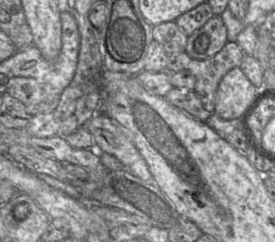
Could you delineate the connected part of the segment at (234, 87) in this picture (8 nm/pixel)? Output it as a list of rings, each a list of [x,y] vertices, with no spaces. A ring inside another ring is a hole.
[[[235,67],[219,83],[213,113],[224,120],[239,119],[258,91],[241,68]]]

